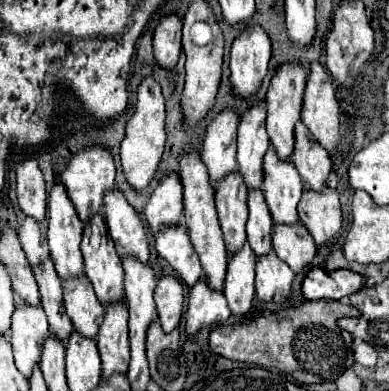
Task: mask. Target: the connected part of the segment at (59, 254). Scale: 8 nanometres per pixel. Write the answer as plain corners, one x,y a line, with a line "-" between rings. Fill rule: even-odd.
62,183
50,191
48,201
48,249
58,277
62,281
84,277
84,259
80,251
84,223
78,219

